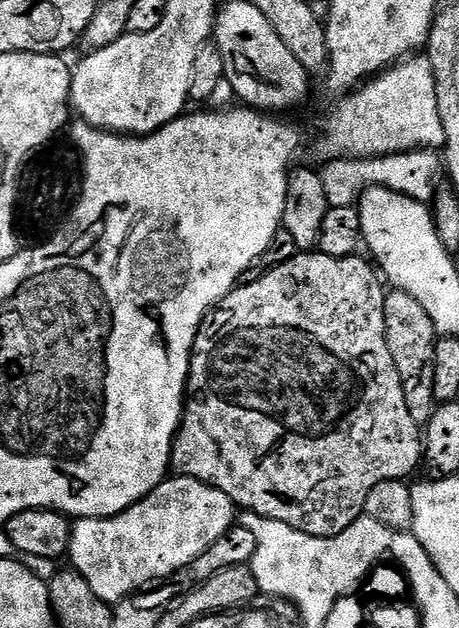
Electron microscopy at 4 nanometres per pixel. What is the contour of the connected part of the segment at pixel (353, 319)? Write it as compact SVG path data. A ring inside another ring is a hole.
M298 253L290 261L266 273L262 281L237 286L209 314L200 326L192 346L184 418L176 432L176 441L172 444L170 467L177 476L197 479L226 493L232 498L233 504L244 511L253 511L267 519L282 521L314 537L330 538L350 529L350 525L354 525L354 521L364 515L366 493L370 493L374 485L391 479L407 480L408 474L422 463L425 449L422 427L414 421L414 417L410 417L410 409L406 409L402 377L398 377L398 365L394 365L394 357L390 357L390 345L386 345L386 287L377 268L367 258L360 258L359 254L339 259L319 253Z

